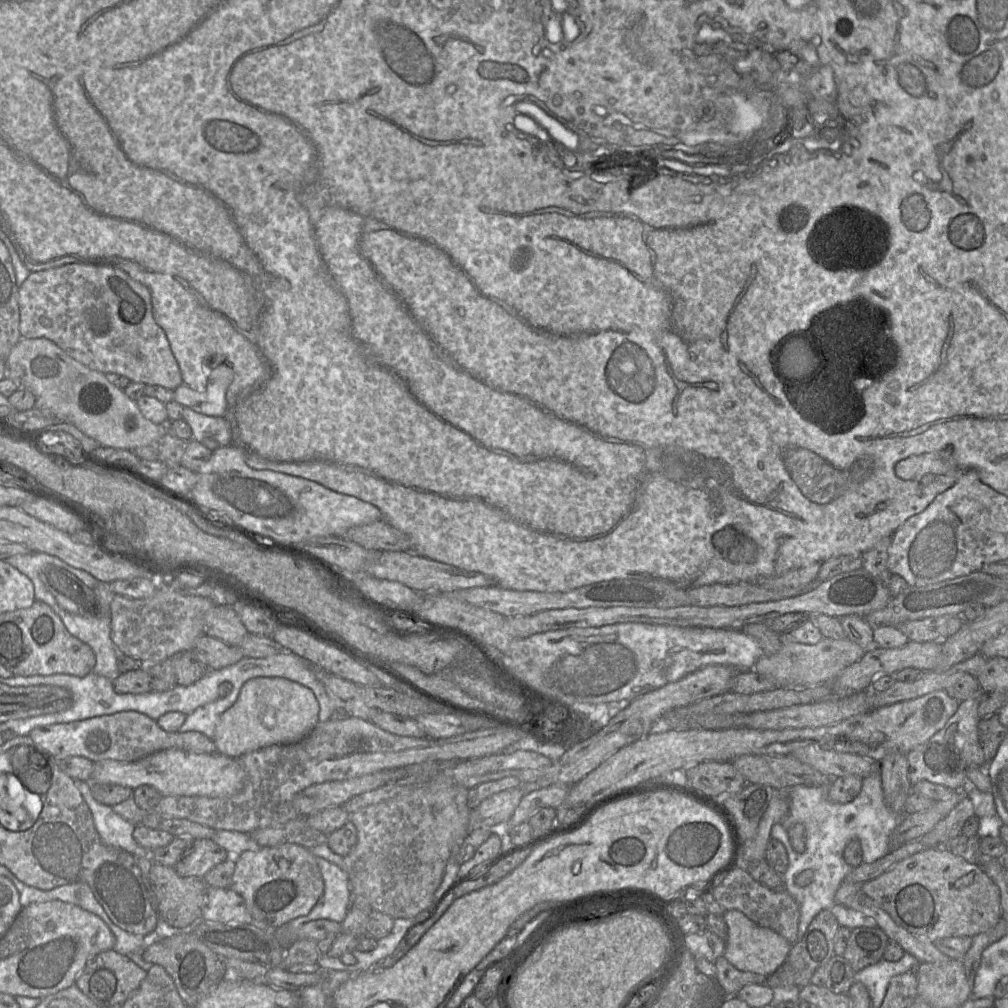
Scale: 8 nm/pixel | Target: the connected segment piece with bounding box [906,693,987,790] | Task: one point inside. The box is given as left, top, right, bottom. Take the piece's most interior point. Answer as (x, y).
(944, 759)

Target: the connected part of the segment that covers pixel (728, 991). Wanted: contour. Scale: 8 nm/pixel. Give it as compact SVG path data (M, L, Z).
M724 956L715 960L716 979L724 990L726 1001L737 997L739 991L752 984L765 984L767 976L744 972L735 968Z

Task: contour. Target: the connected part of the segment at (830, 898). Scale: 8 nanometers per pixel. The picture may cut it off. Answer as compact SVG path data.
M879 762L878 770L863 778L861 790L852 801L844 804L830 801L829 788L830 785L796 785L786 790L789 822L805 824L806 846L803 852L798 853L792 848L780 823L773 825L770 831L771 839L781 842L787 853L788 866L782 878L784 888L800 909L798 940L803 937L812 919L825 909L832 912L840 926L850 930L877 927L873 918L843 905L848 897L861 892L862 884L844 882L853 868L843 860L843 850L851 839L857 839L862 849L862 862L871 864L877 861L891 851L890 835L901 819L901 815L893 812L884 800Z

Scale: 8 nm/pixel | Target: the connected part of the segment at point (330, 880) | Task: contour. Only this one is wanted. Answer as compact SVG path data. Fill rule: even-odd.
M316 857L320 869L324 891L312 910L287 923L287 928L298 929L313 920L326 919L342 923L347 914L350 900L350 887L347 873L335 864Z

